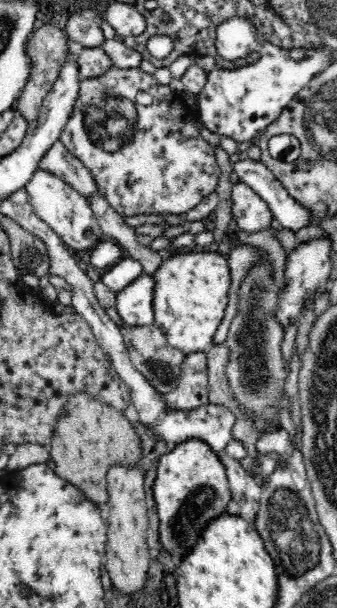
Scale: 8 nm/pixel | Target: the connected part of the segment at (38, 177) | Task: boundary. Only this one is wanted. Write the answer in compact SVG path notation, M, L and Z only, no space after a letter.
M38 167L24 189L29 196L34 214L48 224L68 247L74 250L90 251L98 241L104 238L88 199L60 179L58 175Z

